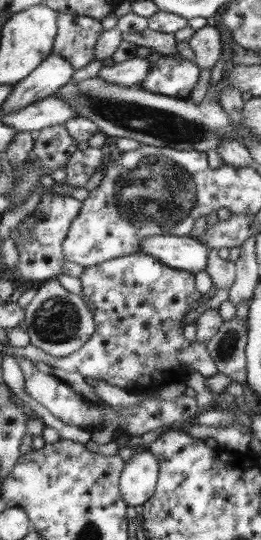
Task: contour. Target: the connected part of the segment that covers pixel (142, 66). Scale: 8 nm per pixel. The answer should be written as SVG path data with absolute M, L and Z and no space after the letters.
M136 56L118 64L106 63L98 75L110 83L130 87L144 82L151 70L153 62Z

